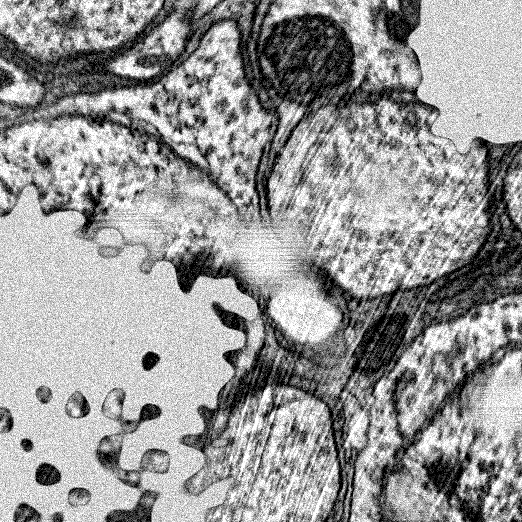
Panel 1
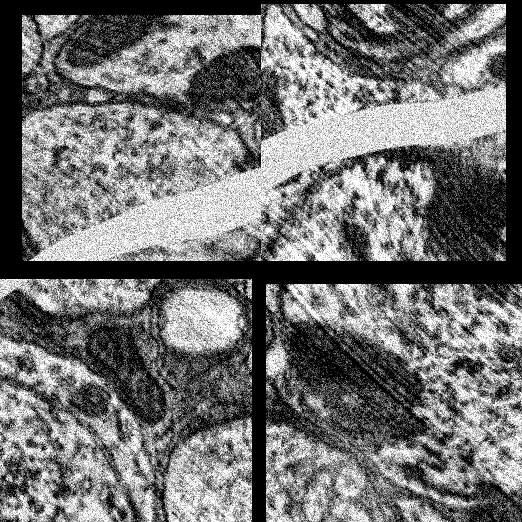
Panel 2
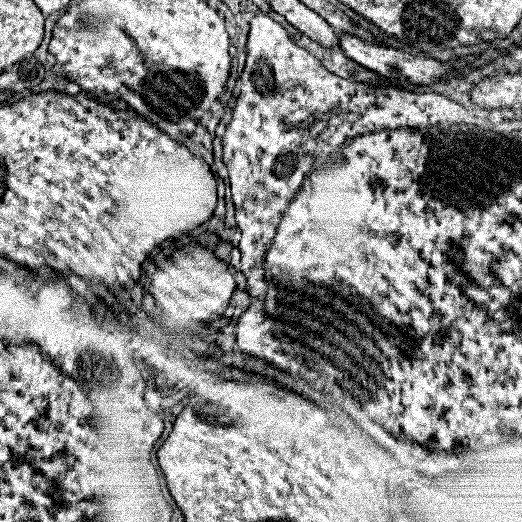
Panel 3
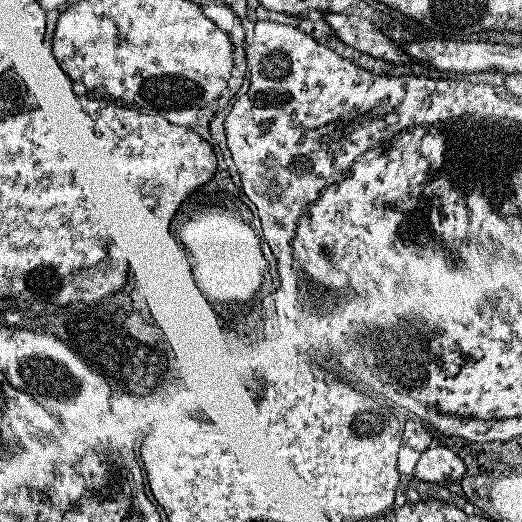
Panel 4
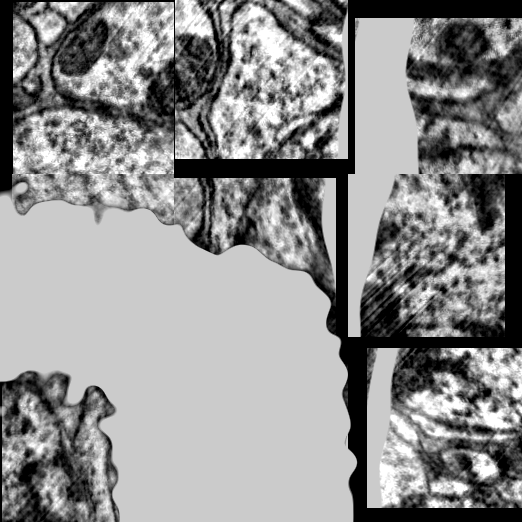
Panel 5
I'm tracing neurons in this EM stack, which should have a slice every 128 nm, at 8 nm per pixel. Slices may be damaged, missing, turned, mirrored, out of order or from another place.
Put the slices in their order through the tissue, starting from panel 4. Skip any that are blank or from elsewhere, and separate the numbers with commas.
4, 3, 2, 5, 1

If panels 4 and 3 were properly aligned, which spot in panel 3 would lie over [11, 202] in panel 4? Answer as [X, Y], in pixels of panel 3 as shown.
[21, 173]

